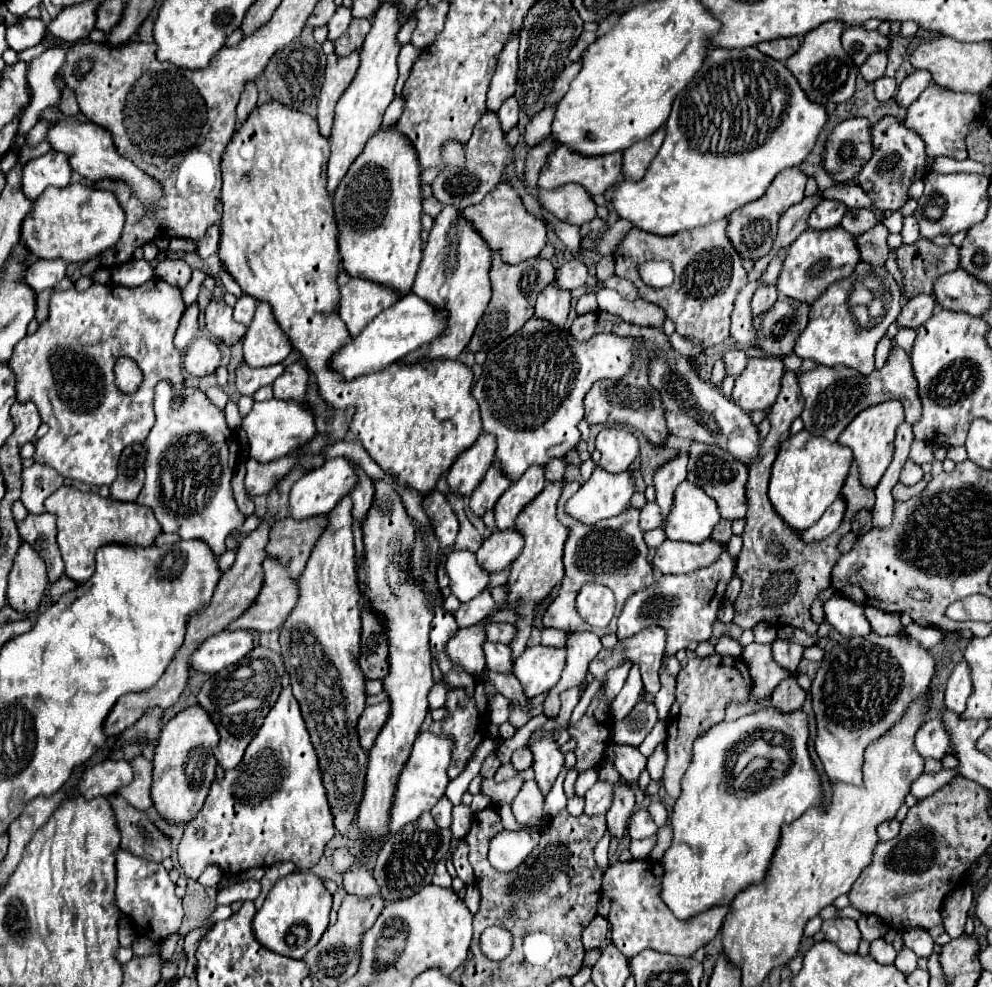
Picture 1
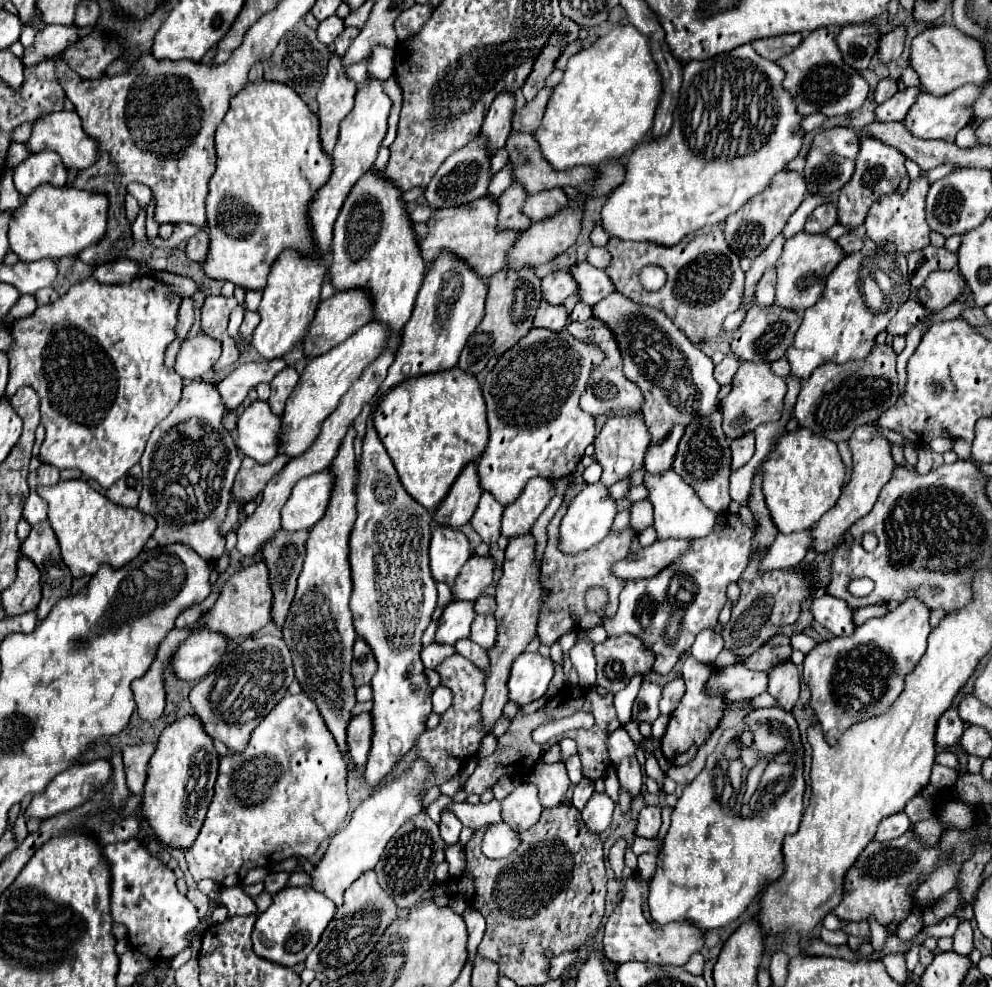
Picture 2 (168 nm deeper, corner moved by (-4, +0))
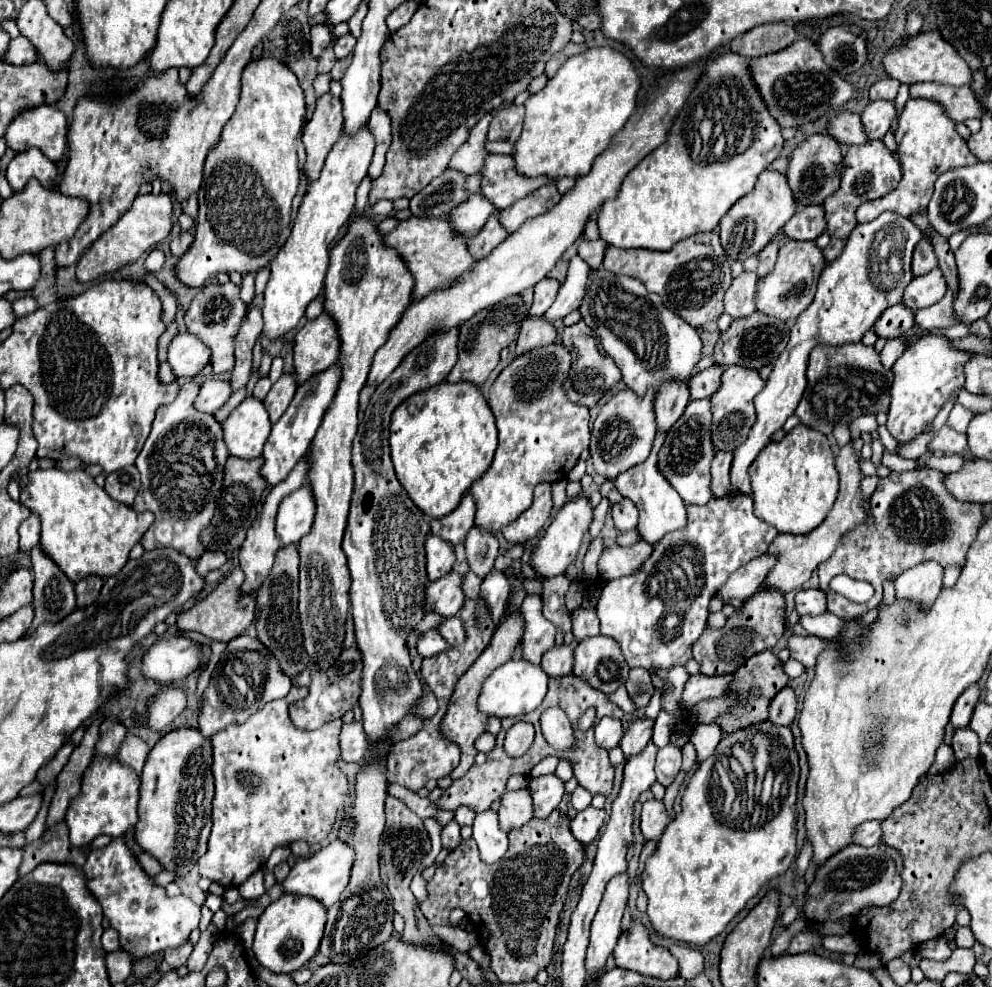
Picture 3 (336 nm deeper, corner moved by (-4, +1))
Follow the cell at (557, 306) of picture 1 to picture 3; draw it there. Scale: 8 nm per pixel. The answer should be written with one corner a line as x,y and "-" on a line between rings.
531,317
523,321
523,329
521,335
517,339
517,355
521,353
529,353
537,347
545,347
551,345
555,341
555,327
547,325
547,321
543,321
543,317

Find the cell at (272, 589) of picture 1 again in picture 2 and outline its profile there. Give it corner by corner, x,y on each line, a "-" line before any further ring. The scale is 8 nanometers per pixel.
255,562
245,570
235,572
221,588
219,600
215,602
215,606
207,612
207,622
205,626
209,630
221,632
227,638
237,638
237,636
249,636
255,634
257,630
261,630
263,626
271,624
271,610
273,610
273,590
269,584
269,568
267,564

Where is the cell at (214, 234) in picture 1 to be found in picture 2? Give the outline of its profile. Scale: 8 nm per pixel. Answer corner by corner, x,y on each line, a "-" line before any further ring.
199,230
189,242
187,242
187,258
193,262
203,262
209,254
209,232

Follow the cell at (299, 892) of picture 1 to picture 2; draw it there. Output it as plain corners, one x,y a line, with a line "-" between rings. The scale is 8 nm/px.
285,886
273,896
273,902
267,908
267,912
257,916
251,934
253,950
265,960
271,960
275,964
295,966
303,962
307,954
317,946
333,914
335,914
335,904
325,894
313,890
311,886

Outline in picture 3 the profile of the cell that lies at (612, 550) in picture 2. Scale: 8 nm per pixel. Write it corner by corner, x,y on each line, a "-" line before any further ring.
527,595
521,605
523,617
523,637
521,637
521,659
529,663
539,663
543,651
547,651
555,643
555,625
547,621
541,613
541,597

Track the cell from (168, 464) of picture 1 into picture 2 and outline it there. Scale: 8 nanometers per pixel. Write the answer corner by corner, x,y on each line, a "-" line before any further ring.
185,384
179,404
153,430
141,456
143,492
137,508
157,520
153,538
161,546
175,542
189,544
211,564
225,550
225,536
219,528
227,516
233,480
241,466
233,436
221,422
225,412
227,408
213,384

